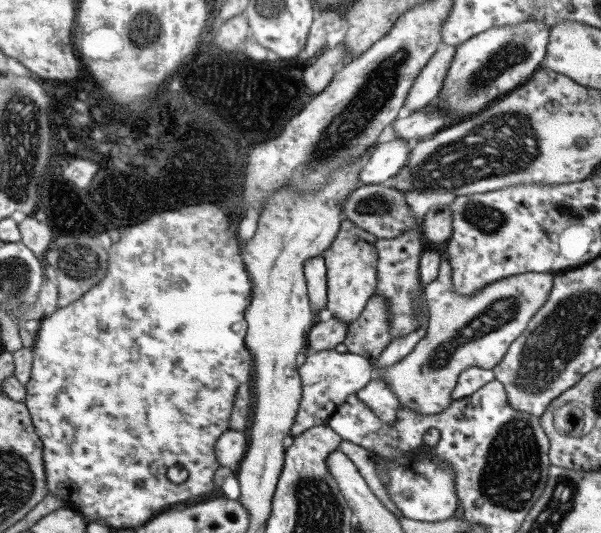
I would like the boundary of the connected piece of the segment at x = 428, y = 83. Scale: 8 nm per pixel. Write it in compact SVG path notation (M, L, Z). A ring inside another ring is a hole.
M440 44L420 72L417 72L403 100L403 106L408 108L408 112L427 106L436 98L455 48L451 44Z

